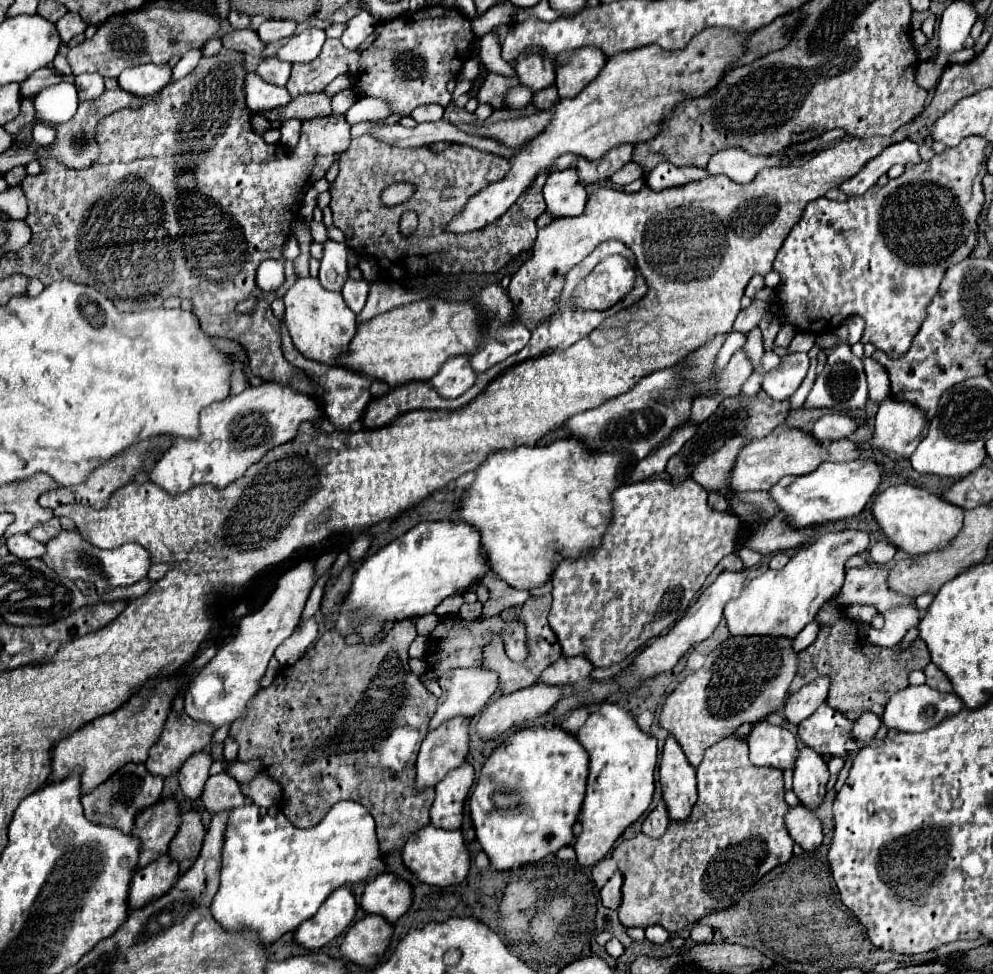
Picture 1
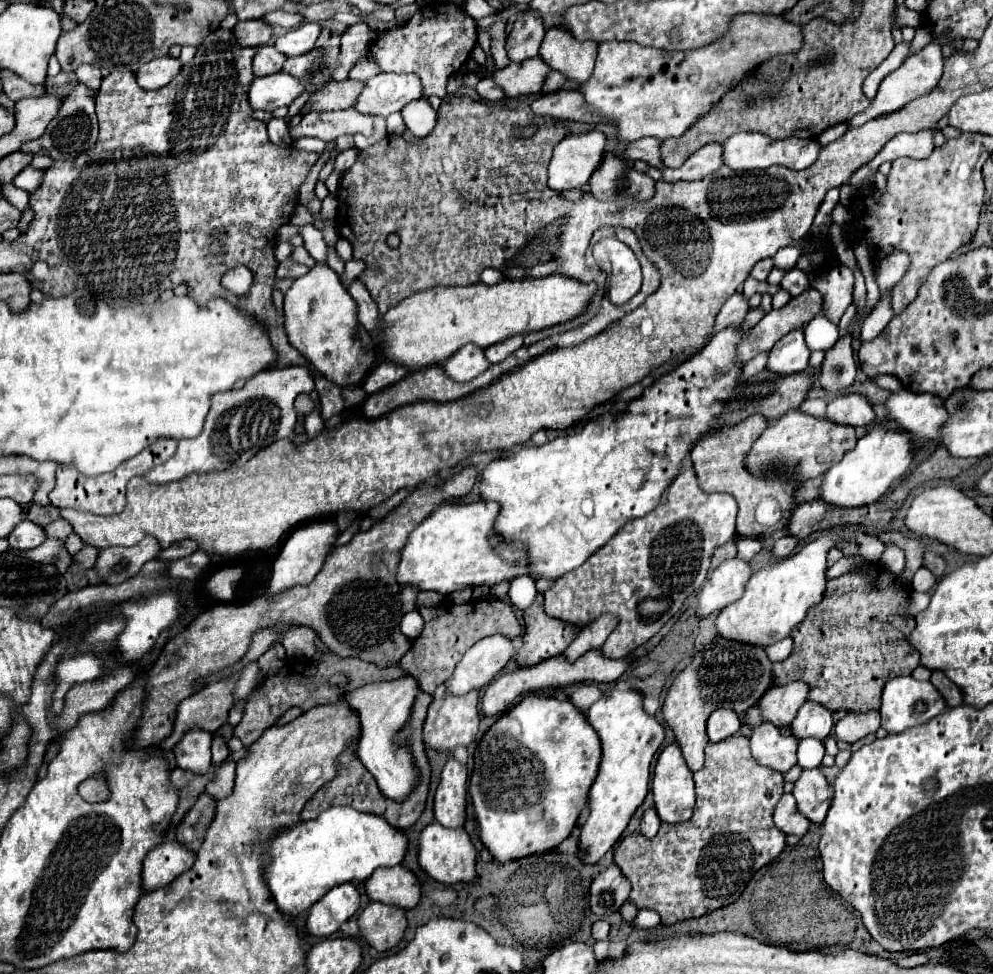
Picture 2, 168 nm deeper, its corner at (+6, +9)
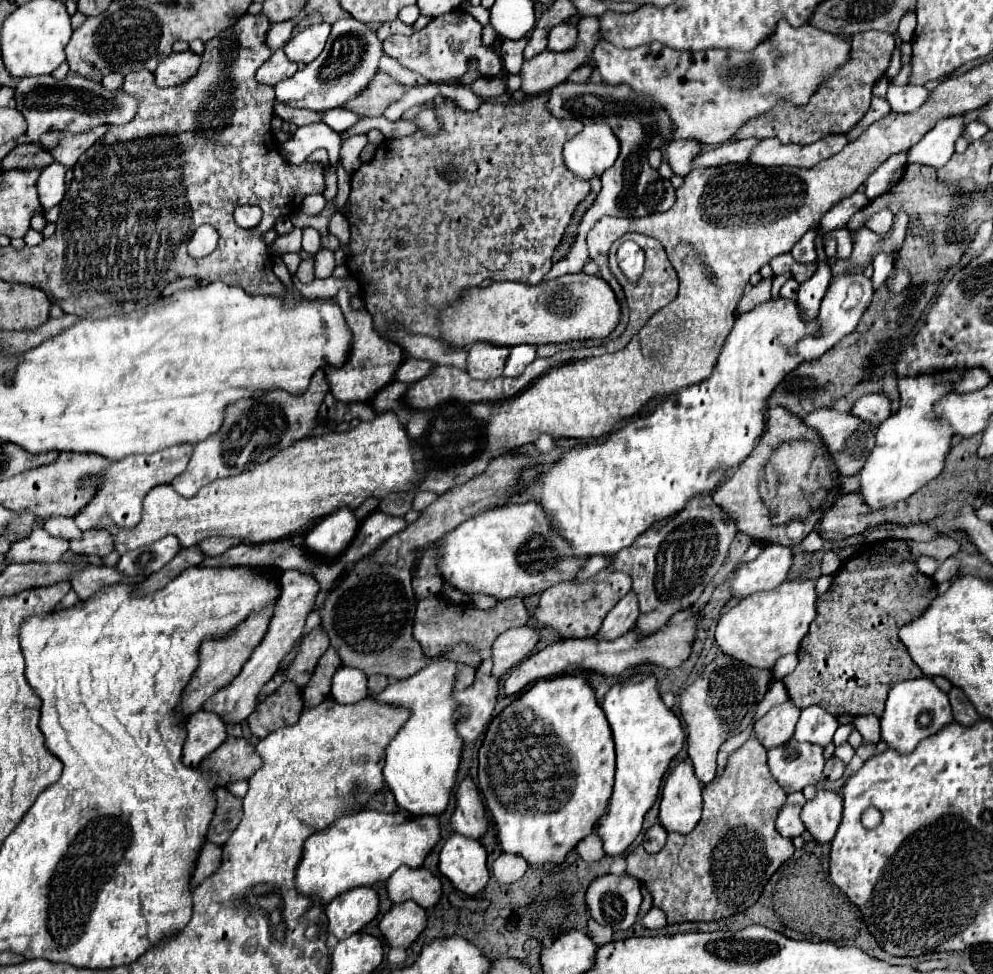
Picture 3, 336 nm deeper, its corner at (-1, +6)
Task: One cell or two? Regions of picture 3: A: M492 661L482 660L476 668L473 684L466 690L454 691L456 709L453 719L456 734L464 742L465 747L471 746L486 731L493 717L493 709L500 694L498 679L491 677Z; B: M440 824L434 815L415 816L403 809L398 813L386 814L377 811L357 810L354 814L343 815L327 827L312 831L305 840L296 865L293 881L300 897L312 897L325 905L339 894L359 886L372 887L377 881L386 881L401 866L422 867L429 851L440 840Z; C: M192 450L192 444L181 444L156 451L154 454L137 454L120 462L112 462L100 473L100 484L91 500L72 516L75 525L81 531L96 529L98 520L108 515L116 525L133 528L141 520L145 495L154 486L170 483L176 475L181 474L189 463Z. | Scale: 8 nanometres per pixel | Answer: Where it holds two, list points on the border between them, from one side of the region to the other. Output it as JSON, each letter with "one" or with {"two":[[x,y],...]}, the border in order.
{"A":"one","B":"one","C":"one"}

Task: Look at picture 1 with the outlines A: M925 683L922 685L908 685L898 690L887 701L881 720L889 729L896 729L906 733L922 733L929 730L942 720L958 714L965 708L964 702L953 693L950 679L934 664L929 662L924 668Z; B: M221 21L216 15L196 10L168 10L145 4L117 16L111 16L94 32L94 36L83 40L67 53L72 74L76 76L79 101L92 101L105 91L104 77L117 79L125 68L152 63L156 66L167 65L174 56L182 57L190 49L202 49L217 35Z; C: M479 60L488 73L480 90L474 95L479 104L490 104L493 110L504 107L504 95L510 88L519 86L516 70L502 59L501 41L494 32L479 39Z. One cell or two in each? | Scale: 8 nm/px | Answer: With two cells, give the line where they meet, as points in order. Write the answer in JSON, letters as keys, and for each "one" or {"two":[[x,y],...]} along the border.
{"A":{"two":[[925,682],[927,685],[940,691],[952,693]]},"B":{"two":[[76,76],[84,72],[97,72],[103,78]]},"C":{"two":[[488,72],[500,73],[504,76],[515,76]]}}

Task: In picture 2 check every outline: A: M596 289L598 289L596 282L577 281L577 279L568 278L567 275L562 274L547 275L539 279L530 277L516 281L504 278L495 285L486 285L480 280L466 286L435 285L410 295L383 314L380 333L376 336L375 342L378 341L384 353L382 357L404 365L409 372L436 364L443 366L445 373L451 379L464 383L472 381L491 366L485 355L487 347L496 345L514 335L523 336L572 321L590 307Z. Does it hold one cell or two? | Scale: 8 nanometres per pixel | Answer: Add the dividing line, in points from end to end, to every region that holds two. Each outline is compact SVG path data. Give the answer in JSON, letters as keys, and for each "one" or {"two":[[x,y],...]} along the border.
{"A":{"two":[[485,349],[471,342],[466,343],[458,348],[443,365]]}}

